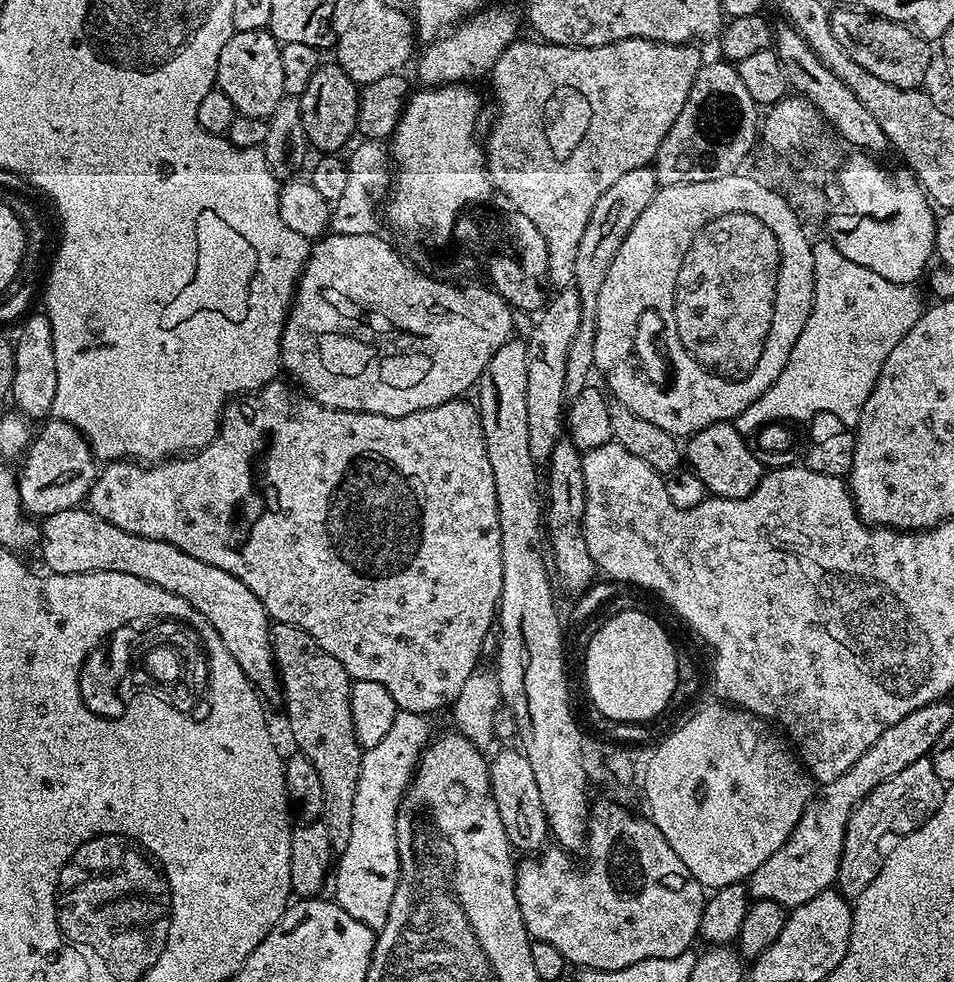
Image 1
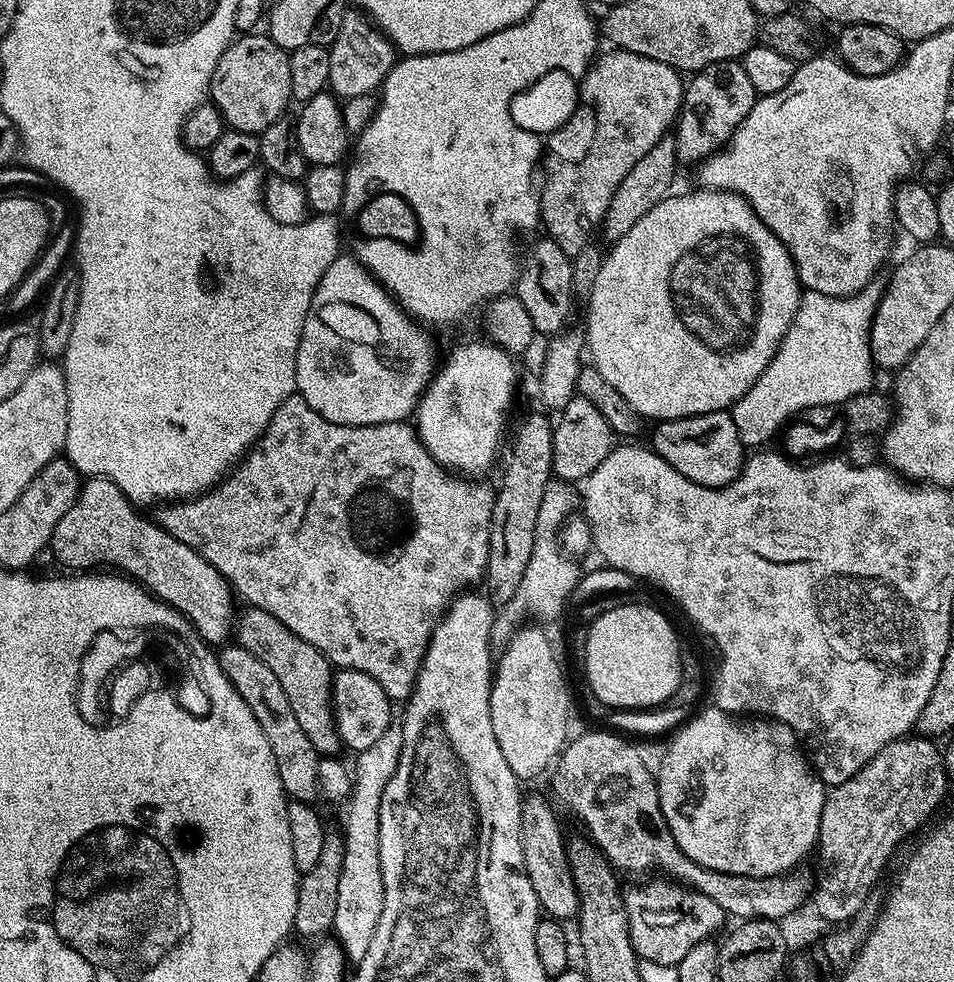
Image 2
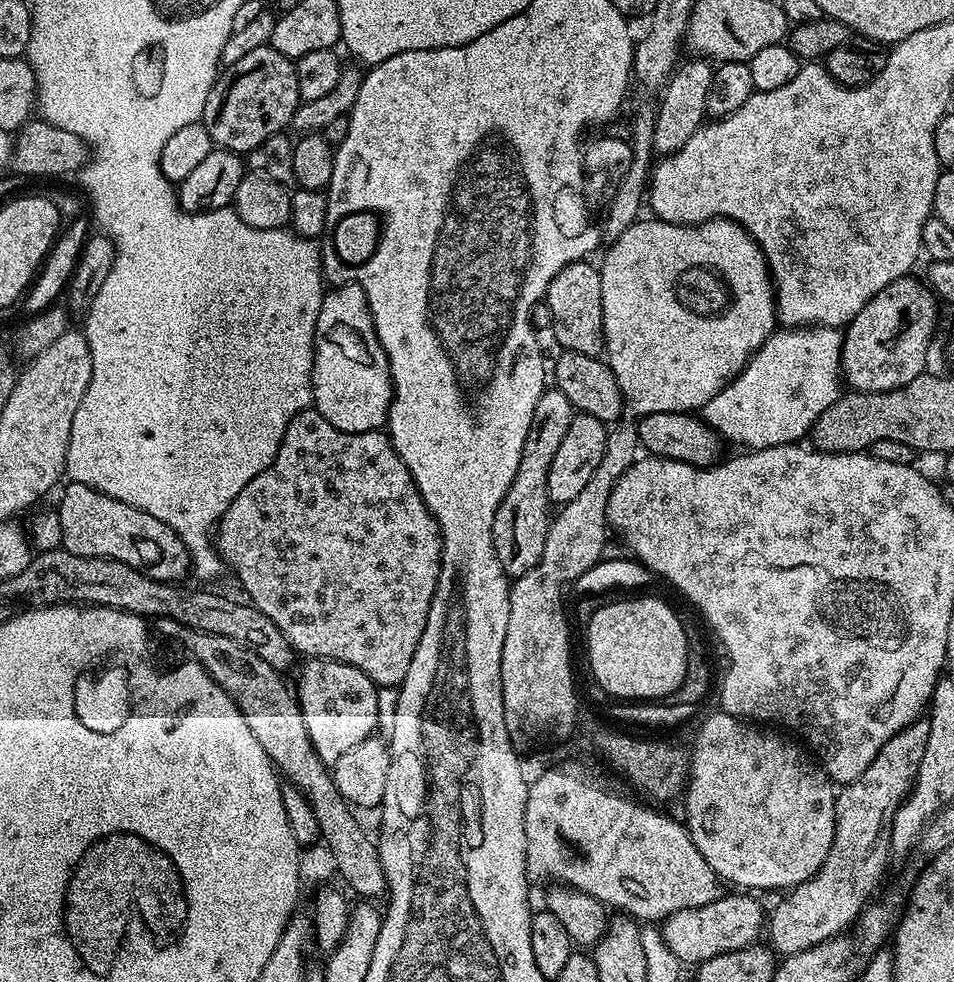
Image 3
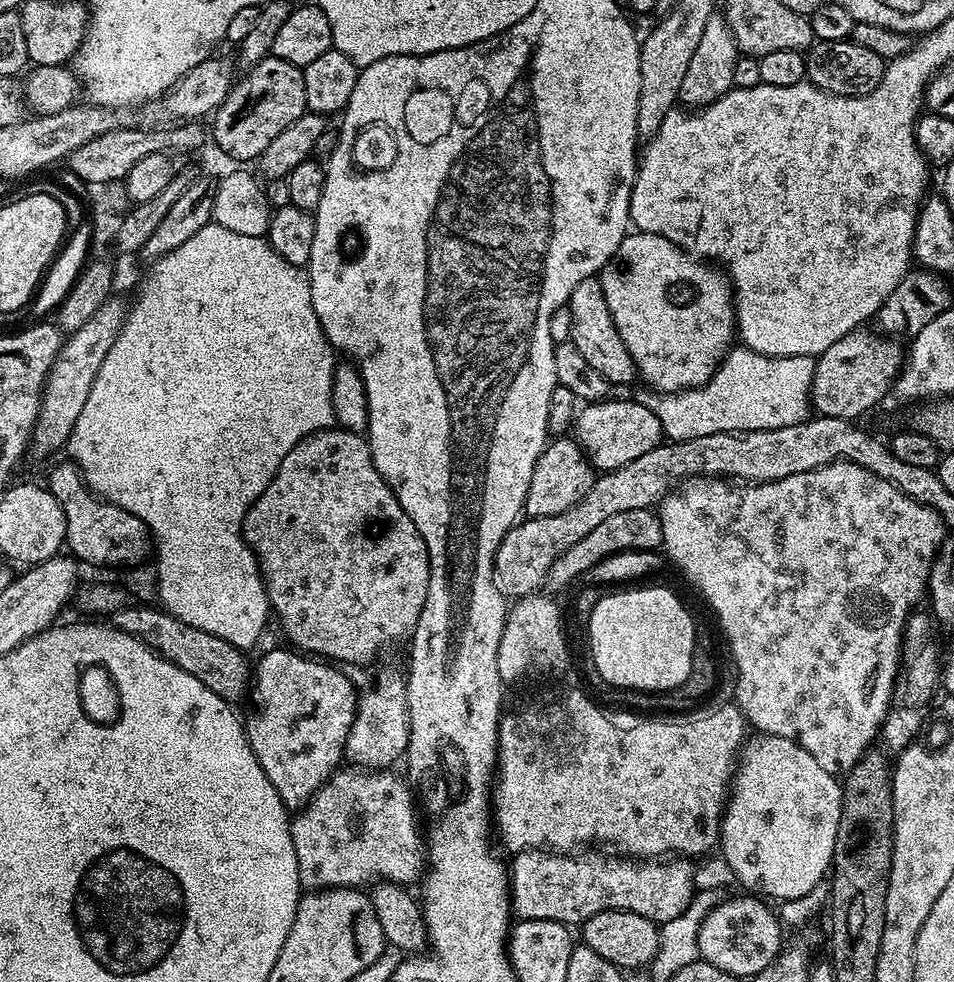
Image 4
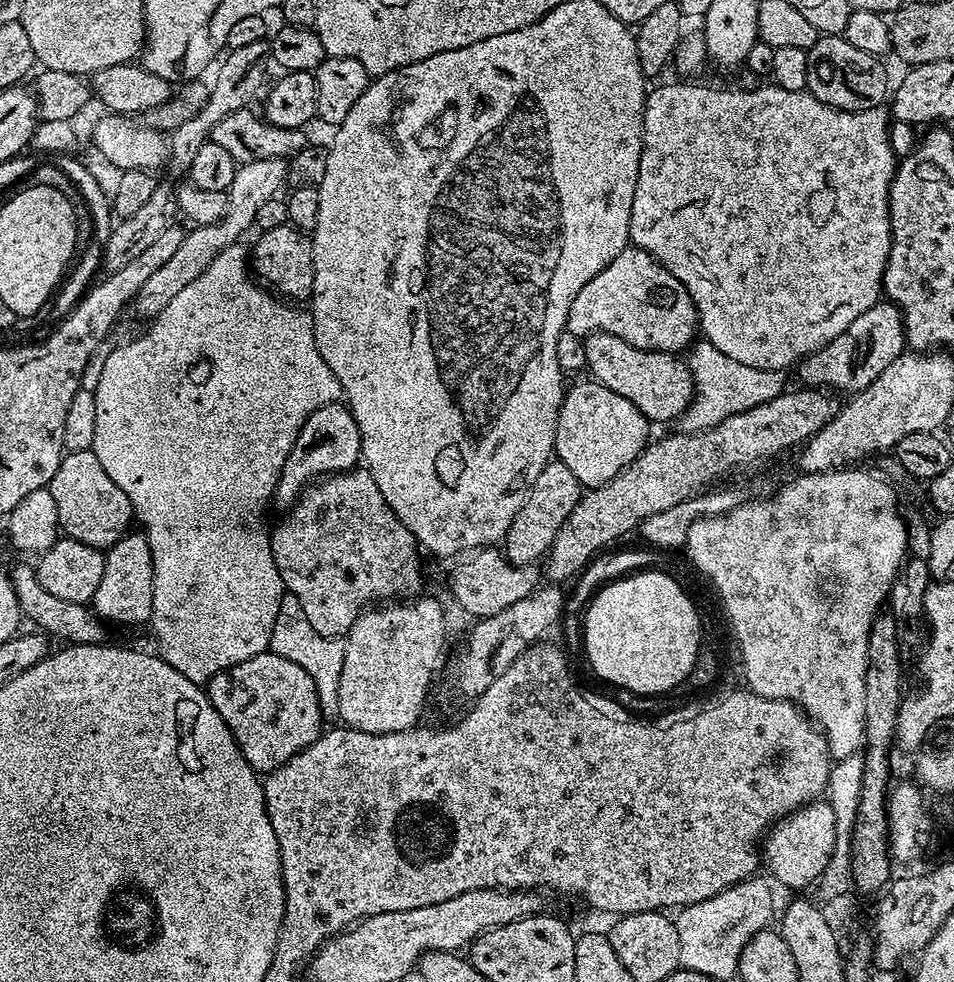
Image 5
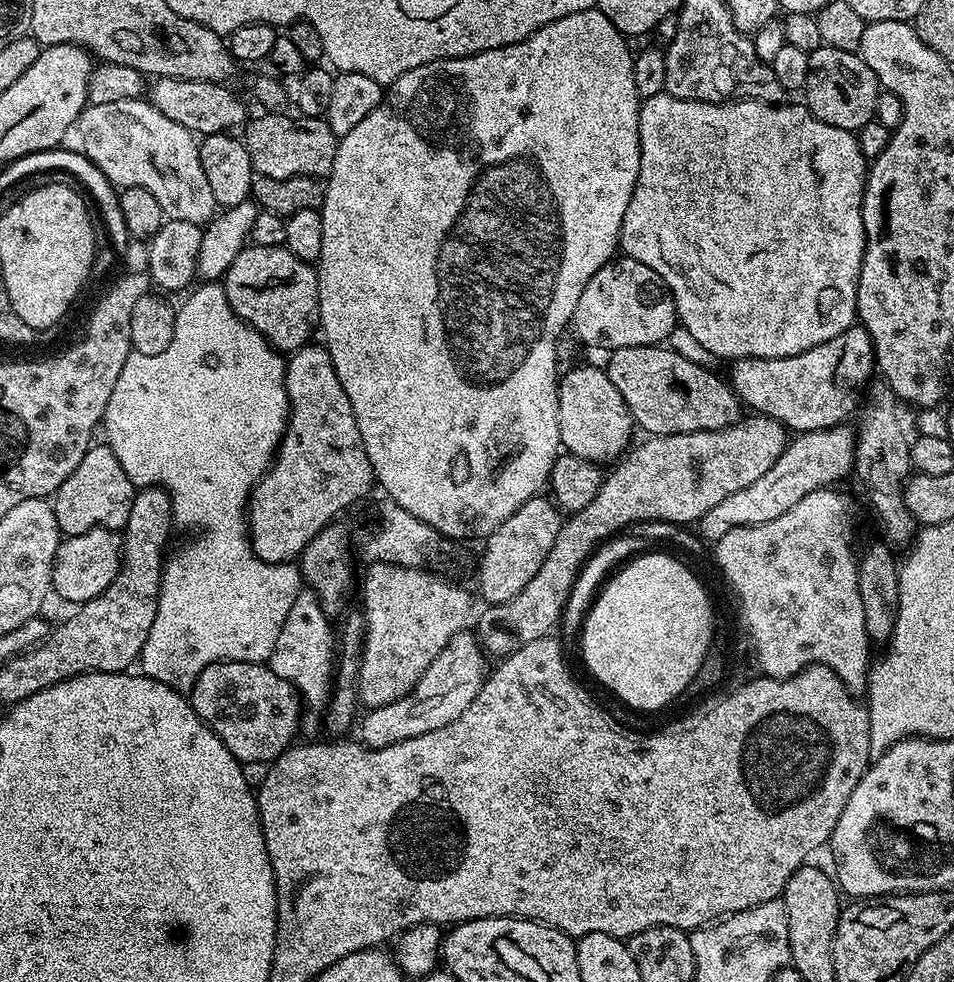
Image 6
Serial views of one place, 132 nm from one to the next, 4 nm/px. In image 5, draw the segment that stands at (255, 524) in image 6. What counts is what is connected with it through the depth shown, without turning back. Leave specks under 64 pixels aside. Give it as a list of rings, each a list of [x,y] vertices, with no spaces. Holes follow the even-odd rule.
[[[343,403],[327,404],[305,420],[290,454],[286,466],[282,466],[280,481],[276,487],[275,503],[287,510],[296,503],[300,493],[317,478],[323,478],[334,472],[346,472],[357,467],[360,455],[360,431],[354,422],[351,411]]]

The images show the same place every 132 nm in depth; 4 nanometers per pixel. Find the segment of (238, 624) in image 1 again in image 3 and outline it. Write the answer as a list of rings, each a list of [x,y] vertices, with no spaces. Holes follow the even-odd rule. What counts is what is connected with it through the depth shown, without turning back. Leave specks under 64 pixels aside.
[[[71,482],[65,483],[65,485],[64,493],[60,496],[58,515],[61,522],[61,545],[70,554],[126,562],[134,570],[138,570],[155,580],[180,582],[183,581],[184,575],[189,575],[188,551],[182,538],[178,538],[178,534],[174,530],[170,530],[170,526],[166,526],[166,522],[158,522],[158,518],[154,518],[154,514],[146,514],[146,510],[126,506],[126,502],[118,502],[90,486]]]

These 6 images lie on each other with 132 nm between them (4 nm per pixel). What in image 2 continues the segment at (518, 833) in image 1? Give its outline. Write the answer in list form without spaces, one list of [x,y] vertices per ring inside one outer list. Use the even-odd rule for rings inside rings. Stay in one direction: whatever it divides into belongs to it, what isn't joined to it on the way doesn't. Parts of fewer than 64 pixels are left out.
[[[525,795],[521,799],[522,858],[526,866],[526,874],[530,878],[530,886],[534,886],[534,894],[538,898],[543,915],[568,922],[571,916],[573,919],[579,913],[580,899],[568,861],[566,835],[564,836],[563,830],[560,829],[560,820],[556,817],[557,809],[549,804],[540,796]]]

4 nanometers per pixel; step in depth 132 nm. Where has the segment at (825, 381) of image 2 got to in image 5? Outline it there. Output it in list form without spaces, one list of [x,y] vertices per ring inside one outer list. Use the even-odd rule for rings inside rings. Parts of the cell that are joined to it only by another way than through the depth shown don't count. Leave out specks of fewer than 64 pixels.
[[[703,338],[691,345],[686,363],[692,371],[694,395],[691,404],[678,418],[680,432],[705,432],[734,414],[762,406],[762,402],[770,402],[786,388],[784,372],[767,372],[754,366],[742,366],[734,362],[734,358],[726,358],[718,346]]]

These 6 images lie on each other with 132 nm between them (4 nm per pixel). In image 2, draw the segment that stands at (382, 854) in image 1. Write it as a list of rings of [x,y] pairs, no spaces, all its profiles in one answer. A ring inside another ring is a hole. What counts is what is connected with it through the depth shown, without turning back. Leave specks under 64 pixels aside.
[[[394,722],[386,726],[386,730],[378,737],[378,742],[373,742],[367,750],[359,750],[356,764],[354,763],[352,794],[346,801],[348,813],[344,816],[344,828],[342,827],[344,861],[342,878],[338,882],[338,910],[334,914],[332,927],[345,957],[352,962],[366,958],[366,950],[370,950],[374,930],[378,930],[378,918],[382,918],[384,883],[378,850],[380,803],[386,790],[386,782],[394,774],[401,754],[402,727]]]

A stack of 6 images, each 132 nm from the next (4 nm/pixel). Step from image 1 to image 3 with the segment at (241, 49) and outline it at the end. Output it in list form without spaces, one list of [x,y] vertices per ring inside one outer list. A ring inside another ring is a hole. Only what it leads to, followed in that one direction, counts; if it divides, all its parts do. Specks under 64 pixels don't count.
[[[265,46],[250,50],[250,54],[227,65],[217,75],[204,107],[202,122],[215,147],[247,154],[262,146],[266,138],[284,132],[291,125],[292,115],[300,103],[295,63],[278,54],[278,50]]]

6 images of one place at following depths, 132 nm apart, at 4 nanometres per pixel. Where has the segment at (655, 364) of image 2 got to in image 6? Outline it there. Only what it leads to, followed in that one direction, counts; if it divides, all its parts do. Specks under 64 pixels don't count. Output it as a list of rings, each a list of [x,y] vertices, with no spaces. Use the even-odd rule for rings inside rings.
[[[627,258],[613,259],[586,282],[586,290],[582,290],[582,298],[578,298],[570,325],[581,345],[603,350],[663,345],[676,327],[676,307],[672,297],[658,283],[656,272],[650,270],[650,266],[642,266],[642,262]]]

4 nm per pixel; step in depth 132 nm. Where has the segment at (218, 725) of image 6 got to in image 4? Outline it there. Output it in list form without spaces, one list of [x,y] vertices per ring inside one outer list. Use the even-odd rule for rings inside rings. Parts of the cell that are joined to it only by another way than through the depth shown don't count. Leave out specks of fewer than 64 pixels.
[[[272,648],[260,661],[255,661],[254,675],[250,681],[250,701],[252,700],[253,712],[249,714],[248,720],[246,716],[246,731],[250,742],[250,750],[254,750],[254,758],[258,762],[258,766],[262,766],[262,774],[266,774],[266,778],[270,778],[274,790],[278,790],[284,807],[289,810],[299,810],[312,799],[313,794],[328,781],[333,772],[341,767],[342,761],[345,759],[344,747],[346,746],[346,738],[350,734],[350,726],[356,717],[358,689],[352,681],[343,675],[339,667],[333,666],[320,658],[309,658],[299,651],[291,651],[283,652],[280,648]]]

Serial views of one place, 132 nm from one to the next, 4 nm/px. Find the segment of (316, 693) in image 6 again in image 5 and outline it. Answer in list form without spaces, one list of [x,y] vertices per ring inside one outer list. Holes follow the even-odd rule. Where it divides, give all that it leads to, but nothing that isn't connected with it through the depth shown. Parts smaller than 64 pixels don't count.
[[[284,594],[279,604],[278,616],[274,620],[271,631],[269,651],[278,654],[279,657],[287,658],[306,670],[306,674],[313,678],[315,689],[318,690],[320,713],[327,723],[335,723],[340,717],[338,710],[338,687],[342,674],[342,663],[345,657],[344,643],[339,637],[324,636],[318,634],[309,619],[298,598],[293,595]]]

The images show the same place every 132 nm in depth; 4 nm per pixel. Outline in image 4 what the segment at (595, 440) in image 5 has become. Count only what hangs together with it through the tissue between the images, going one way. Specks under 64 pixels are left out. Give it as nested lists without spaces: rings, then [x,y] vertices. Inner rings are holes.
[[[612,399],[585,403],[575,415],[574,439],[587,454],[593,469],[601,473],[613,472],[626,466],[626,462],[634,462],[634,458],[654,450],[665,439],[658,418],[647,403]]]

